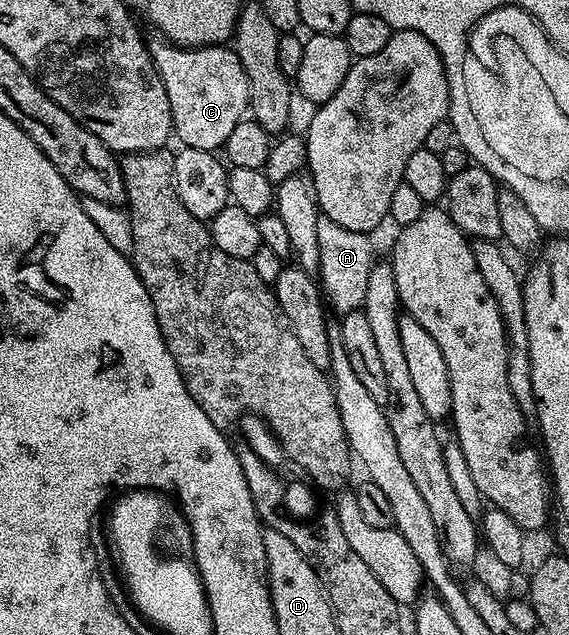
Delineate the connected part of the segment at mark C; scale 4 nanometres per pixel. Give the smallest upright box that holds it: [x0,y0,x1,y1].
[149,41,250,152]

